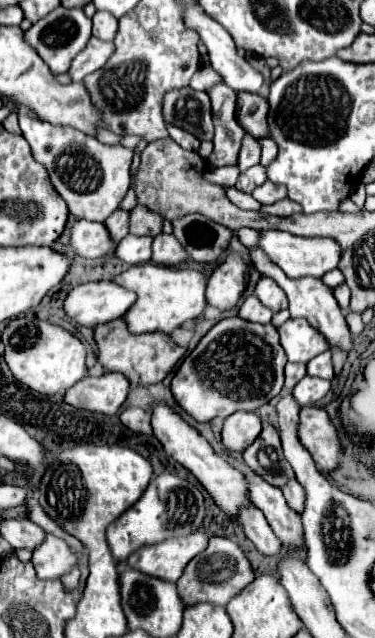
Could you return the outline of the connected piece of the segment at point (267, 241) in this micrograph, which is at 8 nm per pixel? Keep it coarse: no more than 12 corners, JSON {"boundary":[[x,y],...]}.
{"boundary":[[262,230],[258,248],[290,278],[322,278],[340,260],[334,240]]}

